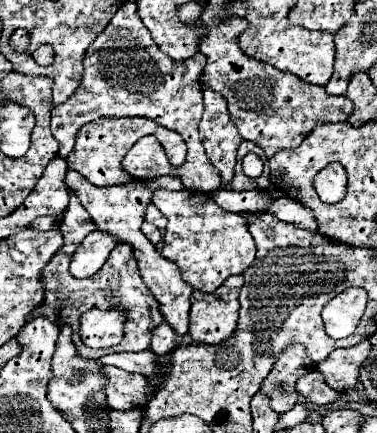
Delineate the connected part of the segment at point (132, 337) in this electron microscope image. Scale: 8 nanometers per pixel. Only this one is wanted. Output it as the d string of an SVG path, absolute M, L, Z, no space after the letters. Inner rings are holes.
M70 191L70 205L64 211L64 221L60 225L60 231L64 235L64 247L60 247L60 251L56 251L56 255L52 257L52 261L44 267L44 271L40 273L40 279L44 283L44 301L40 303L40 307L36 307L36 311L32 311L32 315L28 315L28 319L34 317L48 317L54 323L68 323L72 327L72 341L76 343L76 349L80 351L82 359L98 359L106 353L119 353L123 351L144 351L150 347L150 337L152 337L152 329L160 323L164 323L164 317L158 309L158 303L154 299L154 295L148 291L146 283L140 277L140 271L136 267L136 259L132 255L132 247L128 247L126 243L118 243L108 261L102 265L100 271L96 271L92 277L88 279L76 279L70 275L68 271L68 263L76 251L76 245L79 245L84 237L96 229L88 211L84 211L84 207L80 205L78 197ZM88 309L102 309L102 311L110 311L110 309L120 309L126 313L126 323L124 323L124 339L110 349L90 349L82 343L80 335L78 335L78 317L82 311Z

